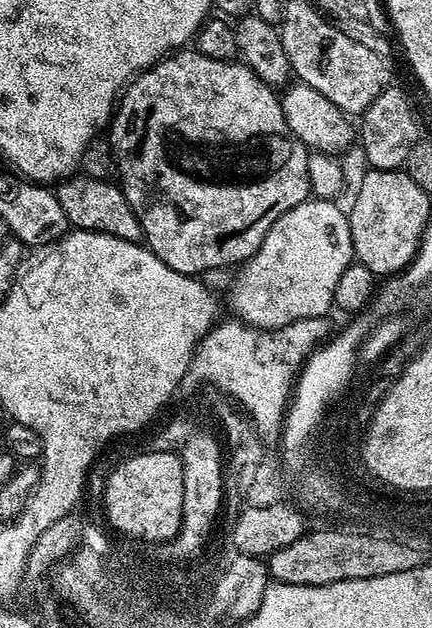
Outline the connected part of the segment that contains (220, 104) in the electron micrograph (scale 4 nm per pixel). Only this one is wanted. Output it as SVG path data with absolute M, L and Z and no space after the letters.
M184 47L172 52L162 61L156 61L150 69L142 70L122 90L109 122L110 129L109 144L118 169L117 181L129 207L133 207L141 223L143 241L147 248L157 255L157 259L161 259L161 263L173 267L173 271L178 273L203 275L199 273L207 273L210 269L227 269L230 265L242 266L250 261L252 255L261 247L269 227L273 227L275 220L285 215L285 211L308 200L311 193L311 176L307 162L309 150L295 138L293 131L289 131L289 123L285 123L282 100L272 86L257 79L251 68L238 60L209 59L198 53L194 47Z

